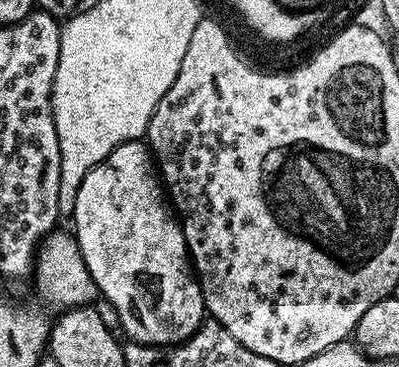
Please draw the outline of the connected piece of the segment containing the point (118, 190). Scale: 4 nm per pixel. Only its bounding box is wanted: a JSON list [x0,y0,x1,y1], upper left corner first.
[73,140,205,346]

